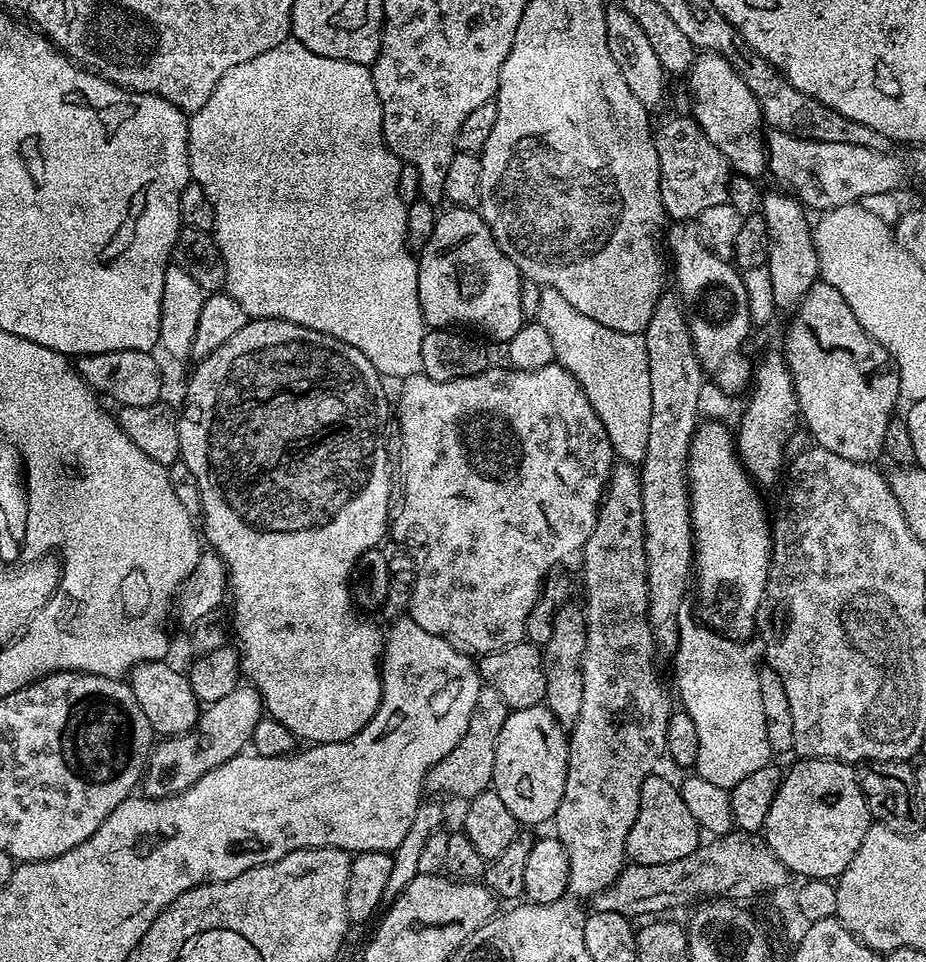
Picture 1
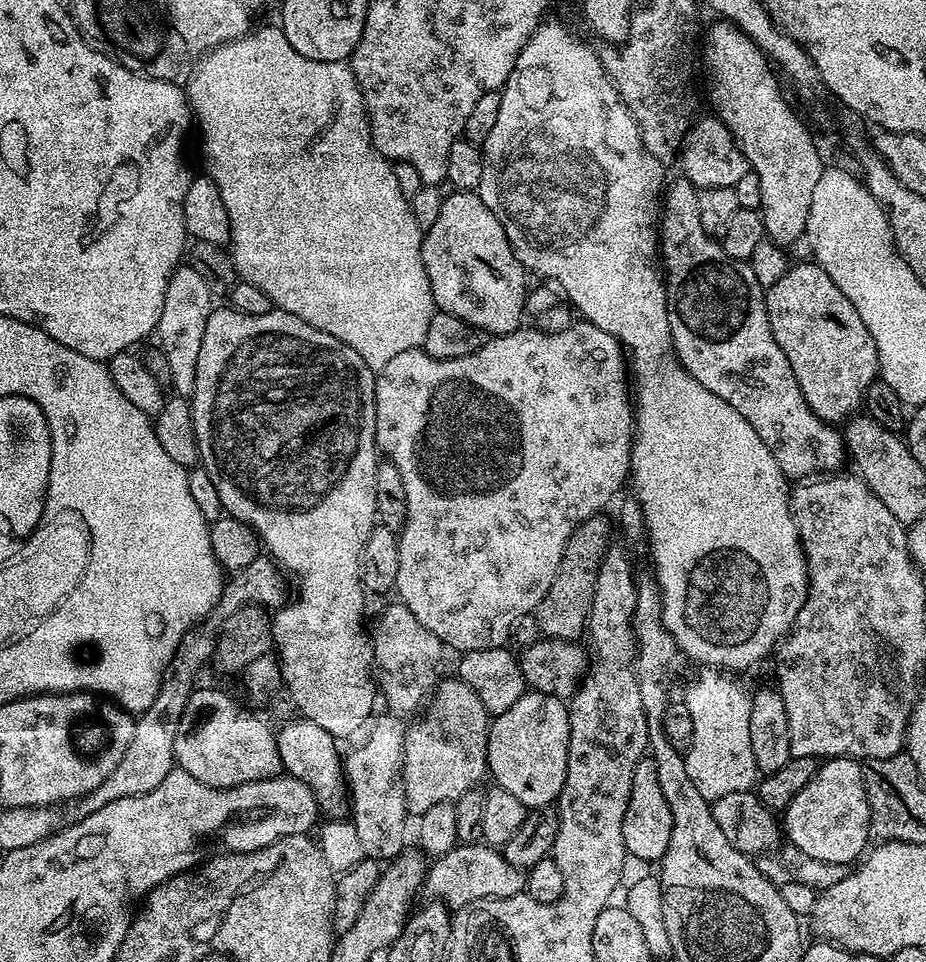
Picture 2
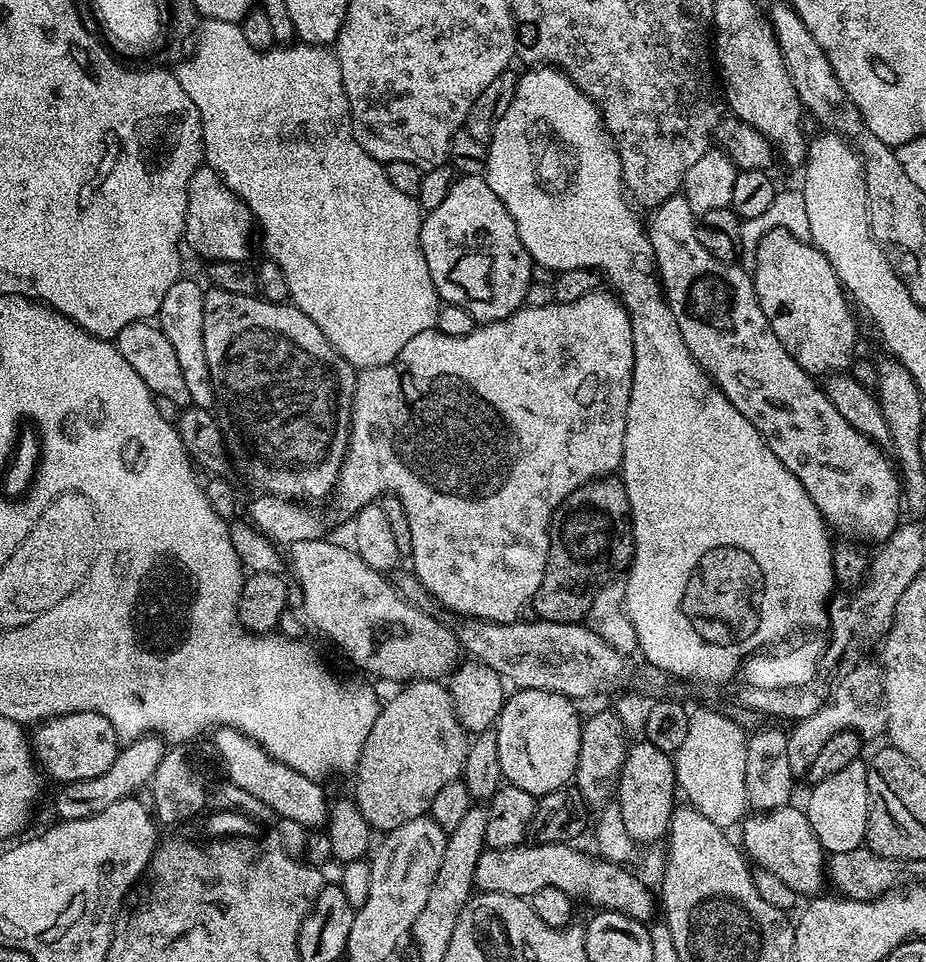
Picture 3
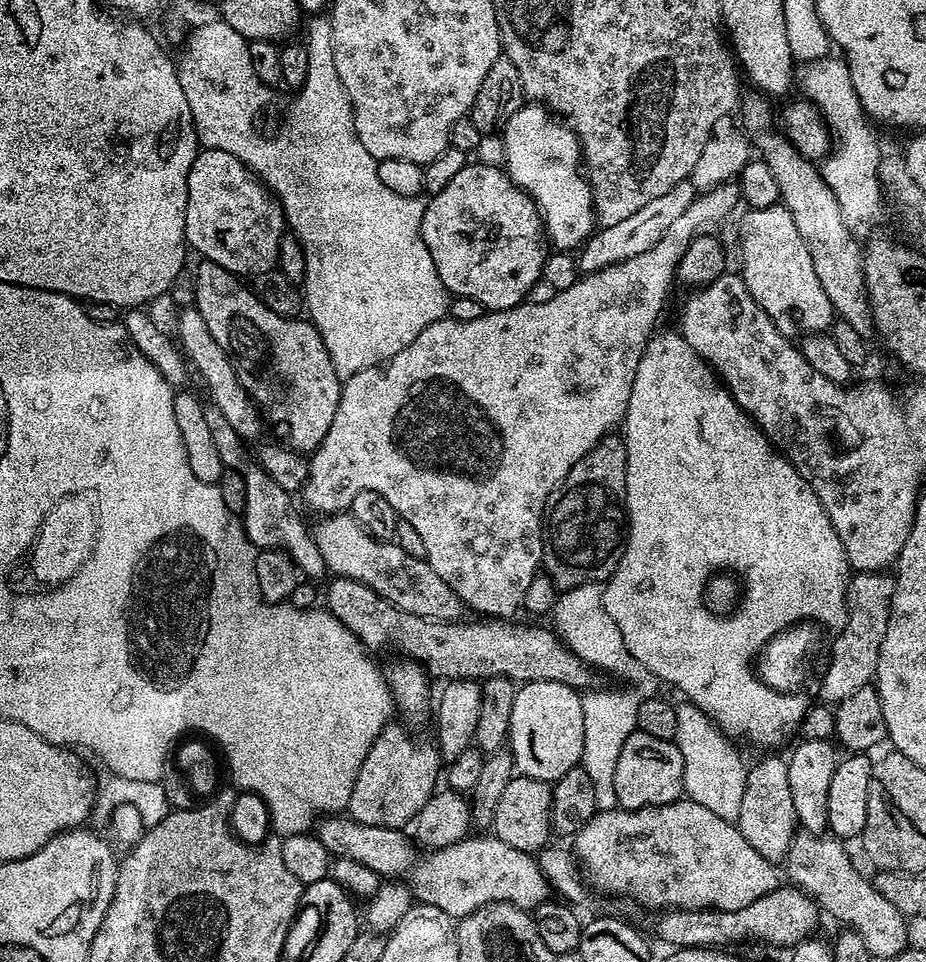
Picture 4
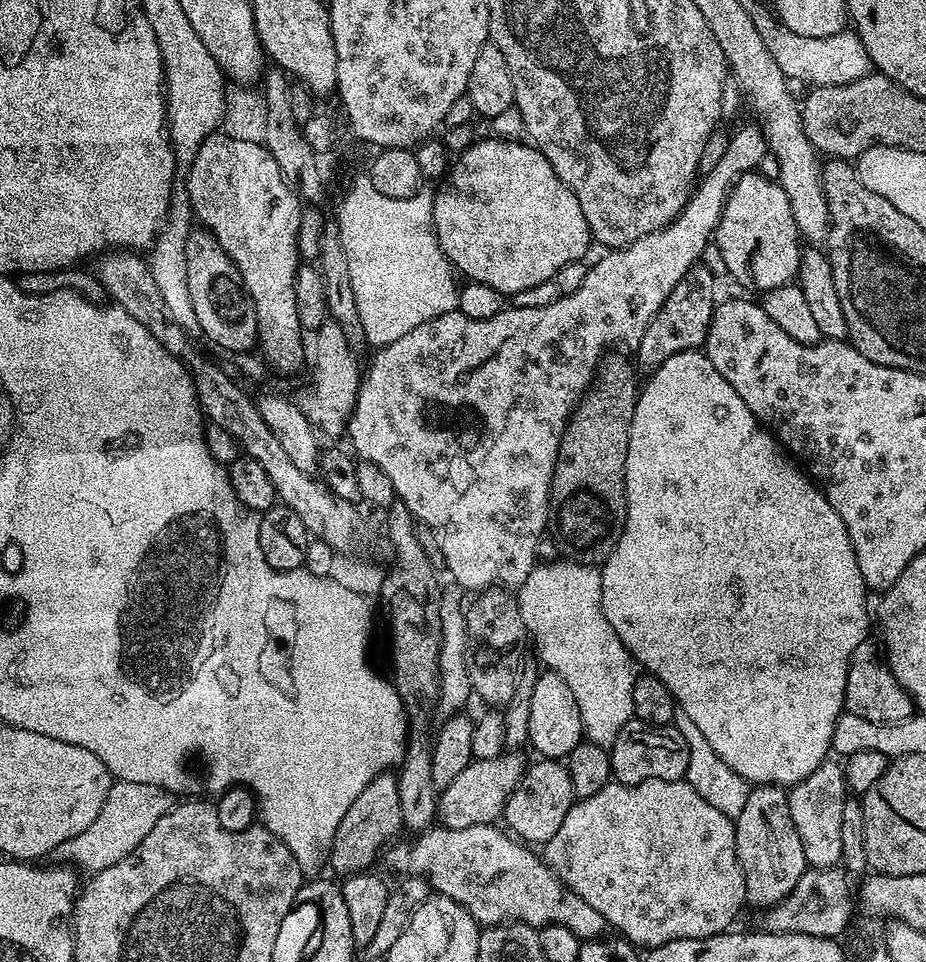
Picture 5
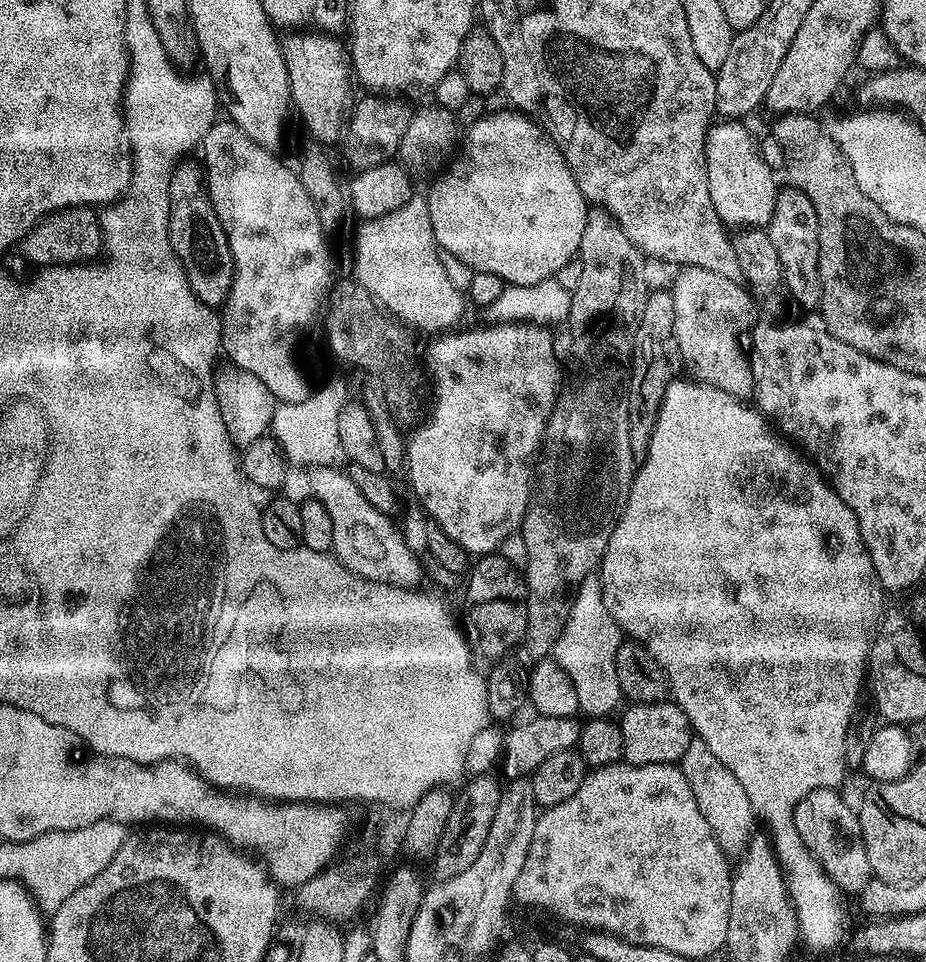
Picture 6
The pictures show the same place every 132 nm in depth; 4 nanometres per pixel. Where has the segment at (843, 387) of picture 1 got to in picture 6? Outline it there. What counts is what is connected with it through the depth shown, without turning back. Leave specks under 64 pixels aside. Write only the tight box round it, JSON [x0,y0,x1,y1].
[704,118,777,226]

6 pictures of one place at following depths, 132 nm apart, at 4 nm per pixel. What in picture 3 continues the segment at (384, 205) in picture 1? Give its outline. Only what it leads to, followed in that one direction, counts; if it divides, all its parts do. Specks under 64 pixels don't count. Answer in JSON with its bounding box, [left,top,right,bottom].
[175,20,442,370]

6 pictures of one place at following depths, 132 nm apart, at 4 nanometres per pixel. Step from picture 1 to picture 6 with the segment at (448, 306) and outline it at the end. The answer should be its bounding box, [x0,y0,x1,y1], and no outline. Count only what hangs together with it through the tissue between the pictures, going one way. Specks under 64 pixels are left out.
[426,110,590,286]

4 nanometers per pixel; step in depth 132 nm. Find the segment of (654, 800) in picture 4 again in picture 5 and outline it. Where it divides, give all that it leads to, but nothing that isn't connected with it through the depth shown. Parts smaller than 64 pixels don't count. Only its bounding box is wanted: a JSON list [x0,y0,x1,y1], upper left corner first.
[610,719,690,784]

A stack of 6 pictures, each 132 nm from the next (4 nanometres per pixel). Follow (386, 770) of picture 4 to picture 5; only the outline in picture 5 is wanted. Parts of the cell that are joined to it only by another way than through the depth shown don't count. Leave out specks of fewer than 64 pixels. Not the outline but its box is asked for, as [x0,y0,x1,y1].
[330,774,402,874]

